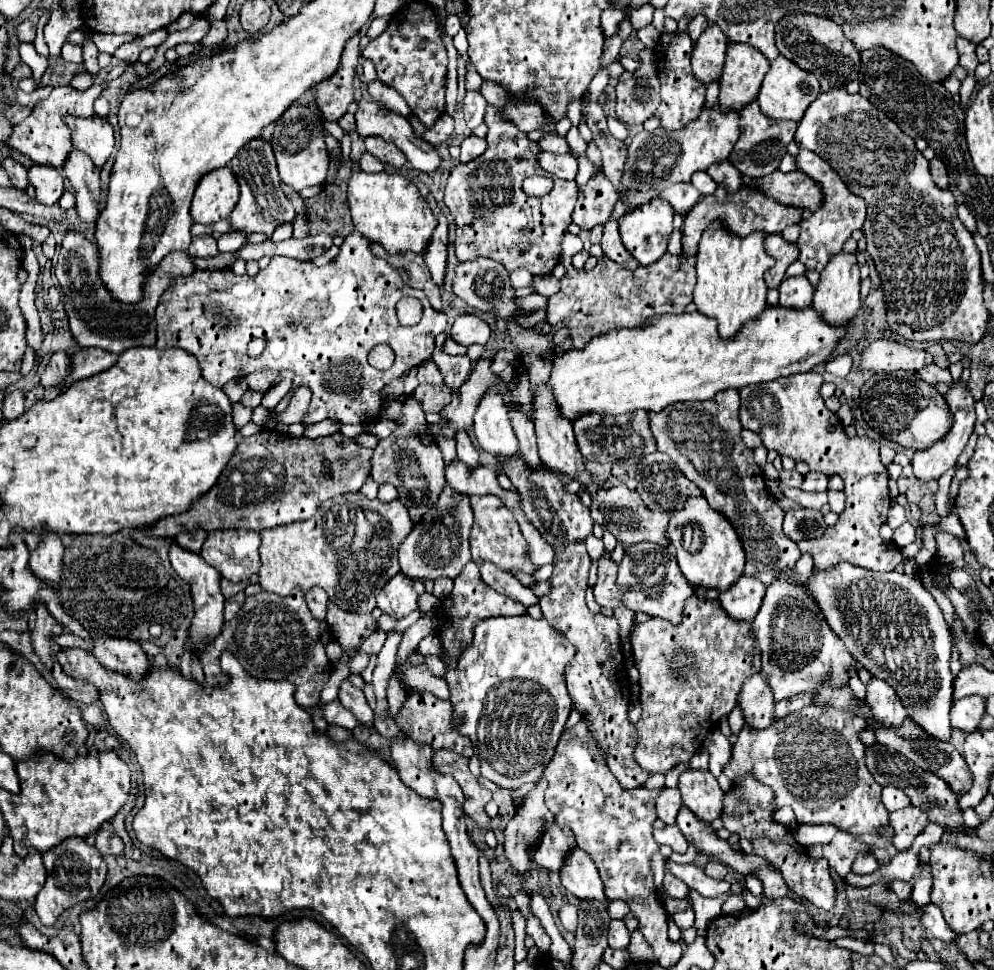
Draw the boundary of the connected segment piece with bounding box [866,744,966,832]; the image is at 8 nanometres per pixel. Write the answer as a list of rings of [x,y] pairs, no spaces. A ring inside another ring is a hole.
[[[876,744],[866,750],[866,766],[878,784],[896,786],[904,790],[906,796],[912,800],[912,804],[928,814],[930,822],[940,824],[944,830],[950,830],[950,832],[966,832],[962,814],[958,808],[958,796],[946,786],[946,782],[938,780],[928,770],[920,770],[918,766],[914,766],[914,762],[902,758],[902,754],[898,754],[896,750],[890,750],[884,744]]]

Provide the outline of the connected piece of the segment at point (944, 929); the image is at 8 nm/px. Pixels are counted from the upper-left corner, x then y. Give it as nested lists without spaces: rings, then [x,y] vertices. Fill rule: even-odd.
[[[928,904],[928,906],[926,906],[926,910],[924,910],[922,918],[920,918],[920,926],[922,926],[928,934],[932,934],[934,938],[944,940],[944,942],[954,942],[954,940],[958,940],[958,936],[960,936],[960,934],[956,934],[954,930],[950,930],[950,928],[946,926],[946,922],[944,922],[944,918],[942,918],[942,912],[940,912],[934,904]]]

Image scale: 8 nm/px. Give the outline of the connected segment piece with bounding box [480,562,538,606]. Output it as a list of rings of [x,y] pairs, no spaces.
[[[486,562],[486,566],[480,566],[480,572],[482,572],[482,580],[494,588],[496,592],[512,598],[512,600],[518,600],[522,602],[524,606],[534,606],[538,604],[538,596],[534,596],[534,592],[526,586],[522,586],[512,574],[506,574],[506,572],[500,572],[498,568],[490,566],[490,562]]]

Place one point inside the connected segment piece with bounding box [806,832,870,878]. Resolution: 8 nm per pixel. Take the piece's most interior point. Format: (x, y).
(840, 851)

